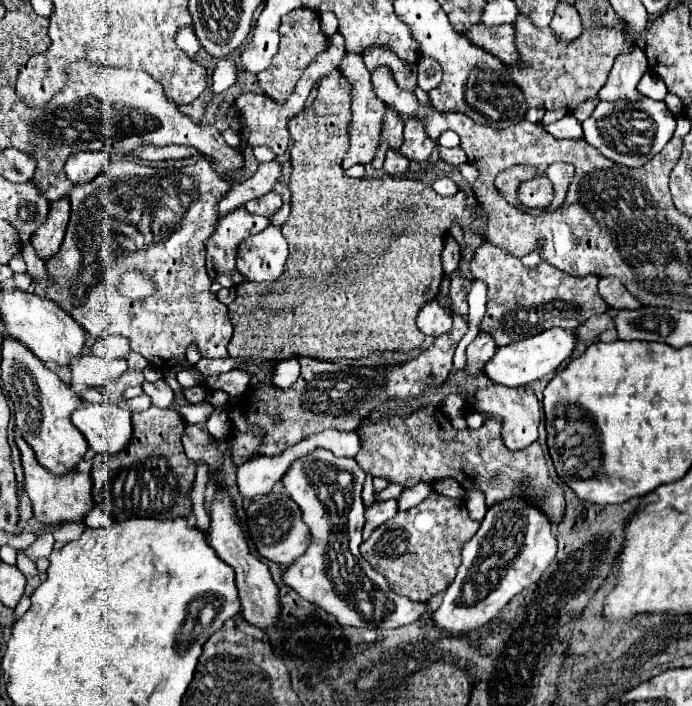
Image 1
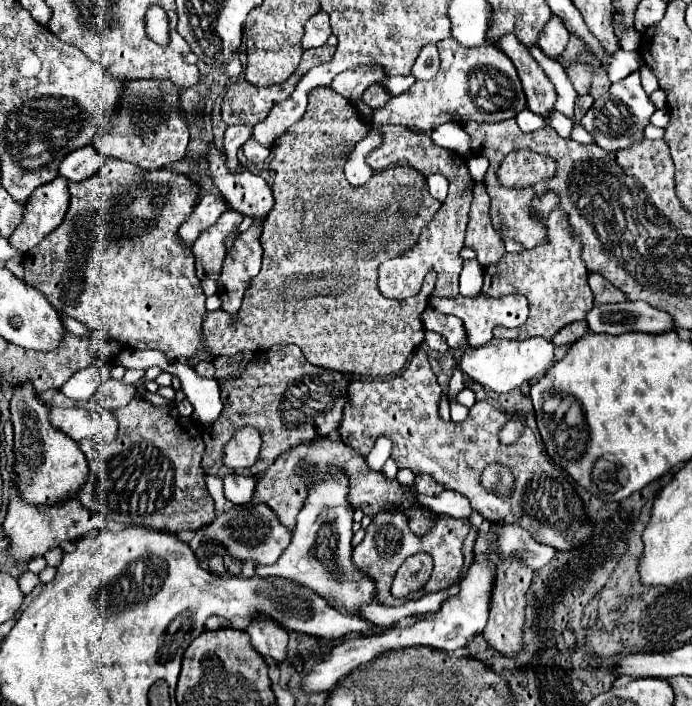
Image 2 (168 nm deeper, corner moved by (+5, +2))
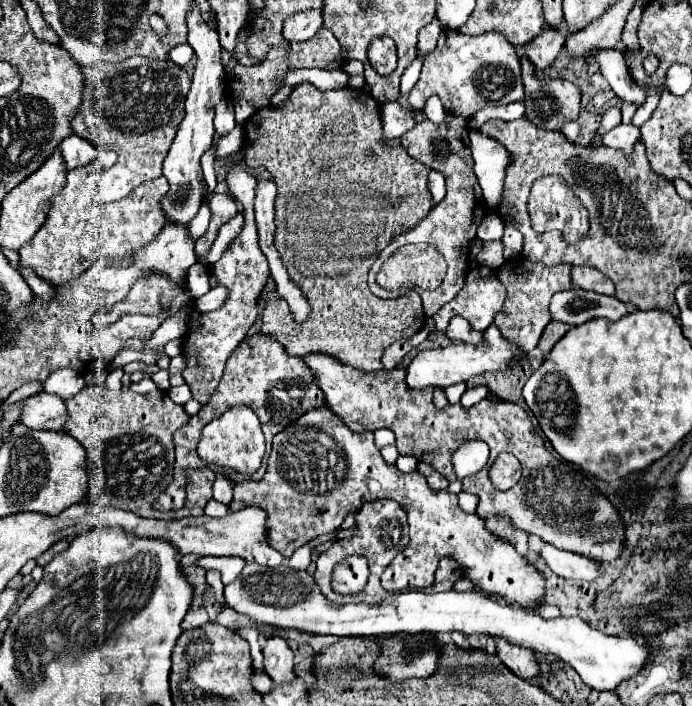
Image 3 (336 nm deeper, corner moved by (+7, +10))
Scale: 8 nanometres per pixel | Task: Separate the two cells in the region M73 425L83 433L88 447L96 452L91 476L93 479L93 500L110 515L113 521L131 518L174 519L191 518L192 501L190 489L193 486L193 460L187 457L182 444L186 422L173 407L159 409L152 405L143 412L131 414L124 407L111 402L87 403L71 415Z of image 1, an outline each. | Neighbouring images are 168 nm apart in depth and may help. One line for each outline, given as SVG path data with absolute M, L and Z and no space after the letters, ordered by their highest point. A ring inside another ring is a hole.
M111 402L84 404L72 413L71 421L96 454L116 455L134 438L131 412Z
M152 405L143 412L132 414L134 438L126 450L116 455L96 454L92 465L93 500L110 515L113 521L125 521L131 518L174 519L191 518L192 501L190 489L193 486L193 460L187 457L182 444L182 435L186 422L173 407L159 409Z

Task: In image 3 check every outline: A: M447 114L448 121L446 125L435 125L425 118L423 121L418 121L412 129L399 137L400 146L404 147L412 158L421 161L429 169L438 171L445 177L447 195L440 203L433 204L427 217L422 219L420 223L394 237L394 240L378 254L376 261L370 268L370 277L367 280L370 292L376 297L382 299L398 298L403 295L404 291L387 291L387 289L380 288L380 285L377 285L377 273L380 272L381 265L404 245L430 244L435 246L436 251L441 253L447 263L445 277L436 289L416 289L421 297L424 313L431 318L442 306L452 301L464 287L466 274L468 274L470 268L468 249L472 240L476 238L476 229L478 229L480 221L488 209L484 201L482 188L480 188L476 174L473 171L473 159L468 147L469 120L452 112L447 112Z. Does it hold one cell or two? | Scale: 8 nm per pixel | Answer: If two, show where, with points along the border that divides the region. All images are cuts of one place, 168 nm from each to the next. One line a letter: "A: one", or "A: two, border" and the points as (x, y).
A: one

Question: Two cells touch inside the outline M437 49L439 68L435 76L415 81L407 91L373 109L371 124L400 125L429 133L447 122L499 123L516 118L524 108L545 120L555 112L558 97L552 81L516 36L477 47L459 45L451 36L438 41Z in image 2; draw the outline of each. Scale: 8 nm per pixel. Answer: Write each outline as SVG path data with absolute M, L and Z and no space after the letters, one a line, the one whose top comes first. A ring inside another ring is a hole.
M504 36L495 44L514 63L531 113L549 120L556 110L557 93L552 81L540 64L530 55L528 48L516 36Z
M453 37L438 41L439 68L434 77L417 80L407 91L391 99L371 113L371 124L400 125L431 132L447 122L463 125L468 121L499 123L516 118L526 108L526 99L517 69L510 57L489 42L477 47L459 45Z

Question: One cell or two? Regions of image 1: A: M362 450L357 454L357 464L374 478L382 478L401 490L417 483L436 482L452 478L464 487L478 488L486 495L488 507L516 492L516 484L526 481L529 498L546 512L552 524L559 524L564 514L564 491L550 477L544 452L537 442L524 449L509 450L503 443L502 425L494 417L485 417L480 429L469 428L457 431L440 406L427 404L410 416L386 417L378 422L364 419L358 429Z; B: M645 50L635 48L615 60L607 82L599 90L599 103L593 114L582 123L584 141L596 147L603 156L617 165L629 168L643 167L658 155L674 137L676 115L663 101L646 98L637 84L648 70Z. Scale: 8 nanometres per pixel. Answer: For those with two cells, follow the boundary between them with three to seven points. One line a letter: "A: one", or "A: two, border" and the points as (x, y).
A: one
B: two, border (646, 98), (637, 101), (602, 100), (600, 102)

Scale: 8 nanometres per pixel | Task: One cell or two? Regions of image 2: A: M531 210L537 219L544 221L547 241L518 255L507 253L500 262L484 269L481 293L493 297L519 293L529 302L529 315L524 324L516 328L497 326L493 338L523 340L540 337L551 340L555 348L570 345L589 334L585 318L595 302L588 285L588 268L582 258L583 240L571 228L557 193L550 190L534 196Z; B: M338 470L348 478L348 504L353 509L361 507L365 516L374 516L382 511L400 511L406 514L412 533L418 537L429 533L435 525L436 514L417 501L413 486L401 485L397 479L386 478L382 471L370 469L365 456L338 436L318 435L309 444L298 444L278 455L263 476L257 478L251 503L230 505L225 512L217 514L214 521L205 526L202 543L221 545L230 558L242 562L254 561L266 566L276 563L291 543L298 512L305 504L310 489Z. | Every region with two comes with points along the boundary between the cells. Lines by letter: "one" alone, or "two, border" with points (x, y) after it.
A: two, border (584, 320), (576, 320), (566, 324), (551, 340)
B: two, border (250, 503), (265, 504), (277, 519), (292, 532)

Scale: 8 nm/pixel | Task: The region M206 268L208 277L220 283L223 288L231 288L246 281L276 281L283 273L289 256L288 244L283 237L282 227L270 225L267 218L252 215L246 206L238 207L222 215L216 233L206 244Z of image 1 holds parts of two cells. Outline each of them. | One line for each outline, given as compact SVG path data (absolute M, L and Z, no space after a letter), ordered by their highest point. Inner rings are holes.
M246 206L238 207L227 213L227 215L222 215L218 222L218 228L216 228L216 233L208 239L206 244L206 268L208 277L212 281L220 283L223 288L231 288L240 285L245 280L245 276L242 275L237 267L237 259L239 247L242 246L242 241L255 235L266 229L270 224L267 218L258 215L252 215L247 211Z
M269 224L260 233L242 241L237 267L246 281L276 281L284 271L288 256L282 227Z

